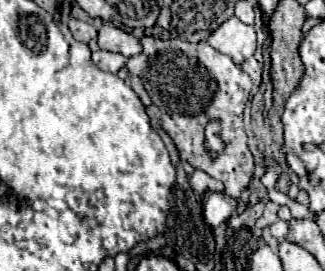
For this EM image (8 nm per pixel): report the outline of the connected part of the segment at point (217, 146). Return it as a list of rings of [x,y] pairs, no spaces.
[[[210,120],[206,124],[206,140],[204,140],[204,148],[210,154],[210,158],[216,158],[222,150],[224,150],[224,140],[220,136],[220,124],[216,120]]]

